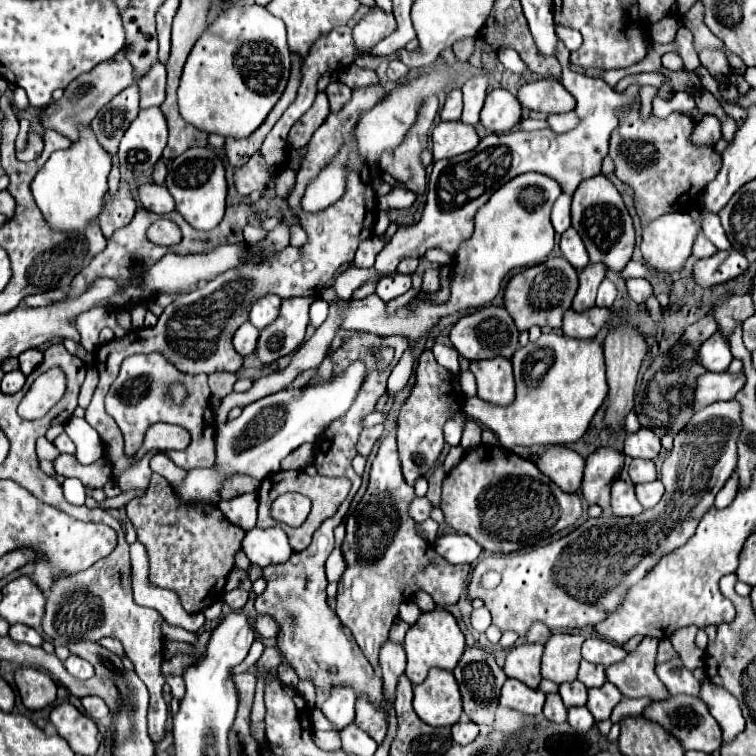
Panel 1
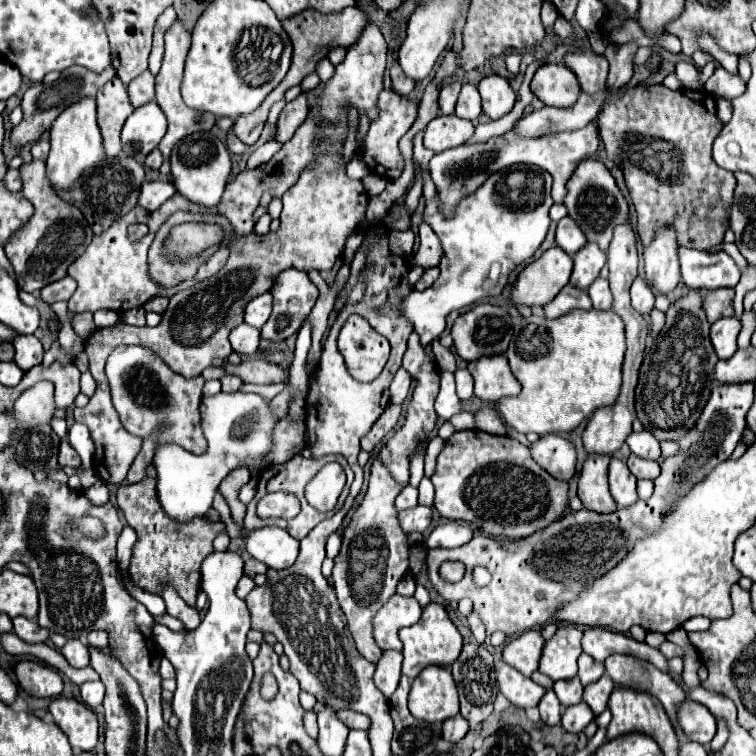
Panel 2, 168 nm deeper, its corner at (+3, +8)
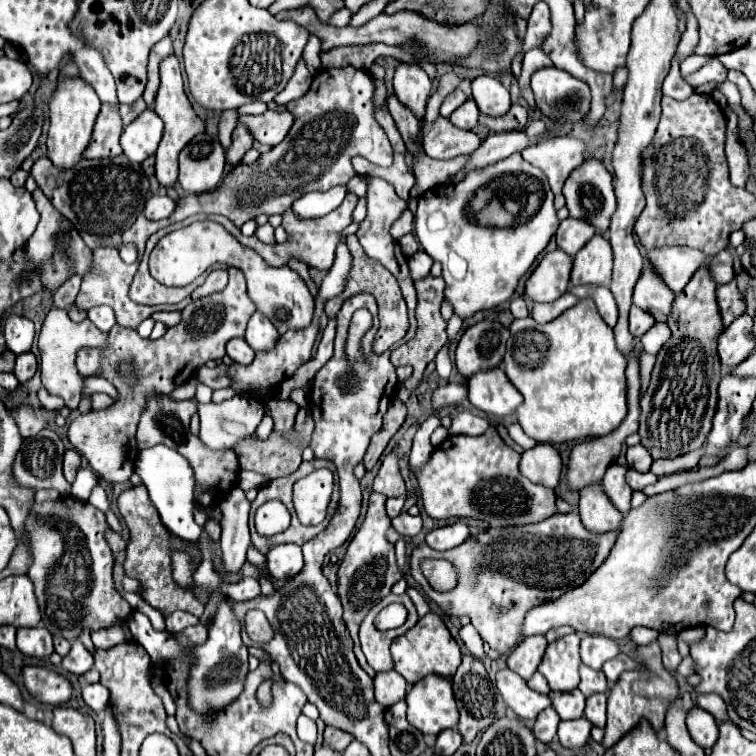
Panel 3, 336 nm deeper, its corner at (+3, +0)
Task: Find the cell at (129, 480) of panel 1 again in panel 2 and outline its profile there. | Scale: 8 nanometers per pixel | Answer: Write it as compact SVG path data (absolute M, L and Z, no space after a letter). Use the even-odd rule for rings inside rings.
M116 347L106 361L106 375L112 389L112 403L120 415L122 425L142 439L142 449L132 463L126 481L138 483L146 477L146 467L150 465L152 447L156 443L176 443L190 453L206 453L206 439L198 425L198 407L202 399L204 379L184 379L176 375L158 355L144 347Z

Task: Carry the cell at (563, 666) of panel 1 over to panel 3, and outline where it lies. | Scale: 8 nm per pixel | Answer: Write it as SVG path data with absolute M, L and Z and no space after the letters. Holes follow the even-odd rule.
M572 633L548 645L538 671L548 679L552 691L572 691L580 683L580 663L580 635Z

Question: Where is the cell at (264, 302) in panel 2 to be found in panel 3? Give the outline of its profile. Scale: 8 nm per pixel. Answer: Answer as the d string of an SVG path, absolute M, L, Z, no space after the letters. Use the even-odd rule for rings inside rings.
M258 311L250 317L248 329L246 329L246 341L254 351L268 351L278 341L278 333L274 325L268 321L266 315L260 315Z

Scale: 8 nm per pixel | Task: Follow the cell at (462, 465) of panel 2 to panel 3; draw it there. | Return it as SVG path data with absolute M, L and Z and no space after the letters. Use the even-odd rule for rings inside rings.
M488 429L484 435L450 435L442 445L438 445L422 467L418 475L420 495L424 511L434 519L452 519L452 517L470 517L486 521L490 527L510 527L510 525L528 525L540 523L556 513L556 493L542 485L534 485L526 479L520 469L520 453L508 447L496 429Z

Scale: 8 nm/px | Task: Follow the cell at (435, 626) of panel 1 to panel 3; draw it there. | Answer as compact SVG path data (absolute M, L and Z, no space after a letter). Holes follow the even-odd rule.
M436 613L424 615L408 633L396 637L392 641L392 659L394 659L394 669L410 683L414 685L422 677L436 673L442 677L452 677L460 665L460 647L446 629L444 621Z

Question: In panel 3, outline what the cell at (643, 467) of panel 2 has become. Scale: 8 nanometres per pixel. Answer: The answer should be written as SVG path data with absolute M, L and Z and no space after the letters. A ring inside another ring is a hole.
M628 469L628 473L626 473L626 481L628 481L628 485L636 491L636 489L644 489L644 487L648 487L648 485L654 485L656 481L658 481L658 477L654 475L654 473L640 473L640 471L636 471L636 469Z

